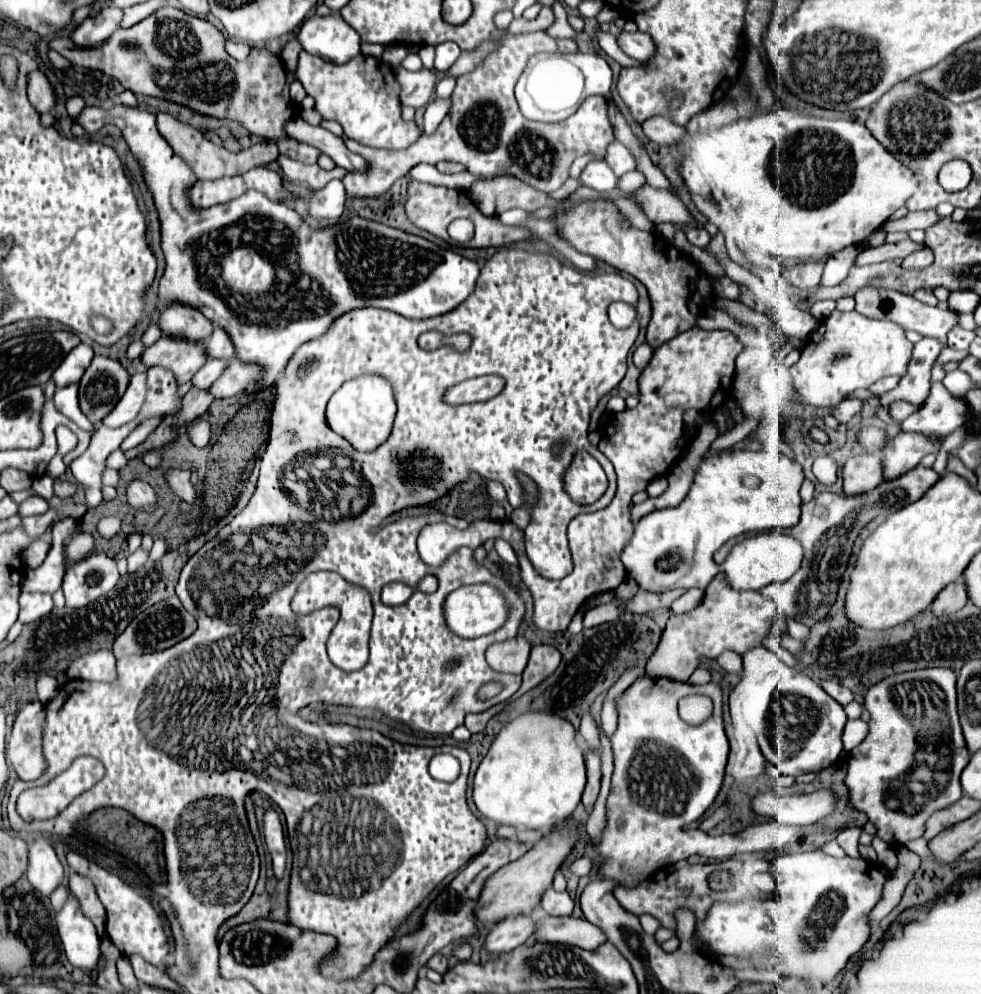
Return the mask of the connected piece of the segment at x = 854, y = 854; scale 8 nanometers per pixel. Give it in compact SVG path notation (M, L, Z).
M850 827L850 829L844 829L844 831L836 837L838 845L840 845L840 847L846 851L846 855L852 857L852 859L862 859L862 857L860 857L860 851L858 851L858 837L860 837L860 833L862 833L862 829Z

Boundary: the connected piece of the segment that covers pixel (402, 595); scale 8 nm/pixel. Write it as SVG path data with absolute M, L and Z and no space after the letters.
M400 582L390 583L382 589L381 600L384 604L398 606L404 604L414 589Z

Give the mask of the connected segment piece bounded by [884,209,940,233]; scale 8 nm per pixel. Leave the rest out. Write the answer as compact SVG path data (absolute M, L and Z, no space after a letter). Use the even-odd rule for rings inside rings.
M934 209L925 211L909 212L906 217L902 219L894 219L890 221L884 231L886 233L896 233L896 231L912 231L912 229L928 229L930 225L938 223L940 217L936 215Z

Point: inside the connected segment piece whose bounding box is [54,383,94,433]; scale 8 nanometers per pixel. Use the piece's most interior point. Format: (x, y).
(66, 398)

